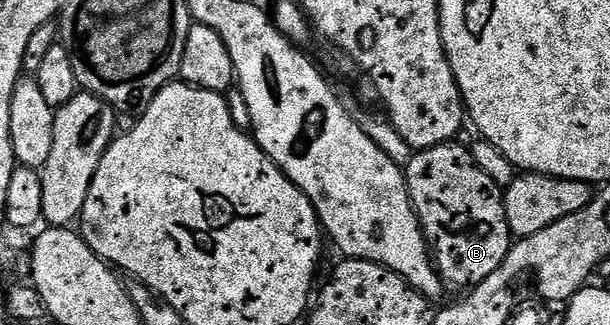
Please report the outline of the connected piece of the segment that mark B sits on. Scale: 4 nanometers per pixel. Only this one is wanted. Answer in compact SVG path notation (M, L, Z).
M460 142L439 144L413 157L406 164L408 193L436 271L449 285L467 289L480 284L502 266L514 243L506 222L503 191L490 174L476 165L471 151Z

